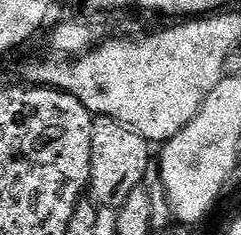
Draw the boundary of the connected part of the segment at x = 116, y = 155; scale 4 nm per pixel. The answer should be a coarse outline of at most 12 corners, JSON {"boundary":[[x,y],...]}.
{"boundary":[[112,118],[91,124],[95,205],[117,208],[152,169],[149,143]]}

